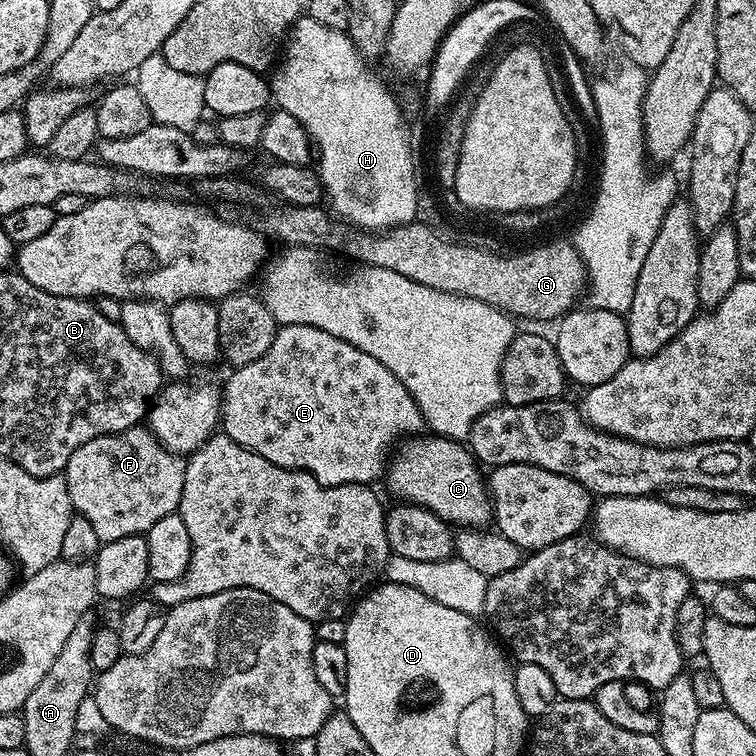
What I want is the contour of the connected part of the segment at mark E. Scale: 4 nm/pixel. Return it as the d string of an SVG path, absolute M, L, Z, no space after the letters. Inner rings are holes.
M305 324L280 326L266 354L250 362L249 365L237 367L232 373L234 373L233 376L222 384L220 419L223 435L229 436L235 444L240 444L243 448L250 449L251 452L262 454L262 458L266 458L266 462L274 462L274 466L309 472L311 476L318 478L318 482L322 482L328 488L343 484L375 485L375 480L385 475L390 453L397 441L411 437L425 427L422 414L418 410L418 402L410 398L410 390L406 390L406 386L402 386L402 382L398 382L398 378L394 378L394 374L390 374L390 370L386 370L386 366L382 366L378 358L370 358L370 354L362 354L358 346L350 346L350 342L342 342L342 338L334 338L334 334L326 334L326 330L318 330L314 326Z

